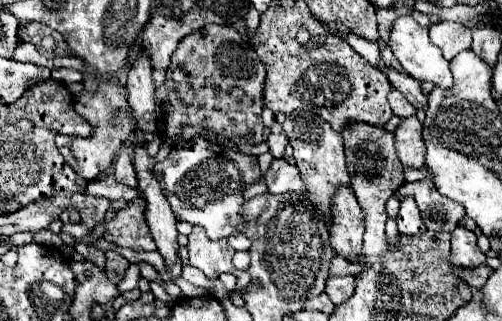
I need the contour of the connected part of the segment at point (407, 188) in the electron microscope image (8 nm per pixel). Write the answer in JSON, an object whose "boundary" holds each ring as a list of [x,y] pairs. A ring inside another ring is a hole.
{"boundary":[[[430,177],[422,179],[422,181],[400,185],[400,189],[396,189],[394,197],[398,197],[400,201],[404,197],[412,197],[420,209],[422,221],[428,231],[454,231],[454,227],[466,215],[464,207],[460,203],[456,203],[448,197],[442,197],[436,191],[436,185]]]}

